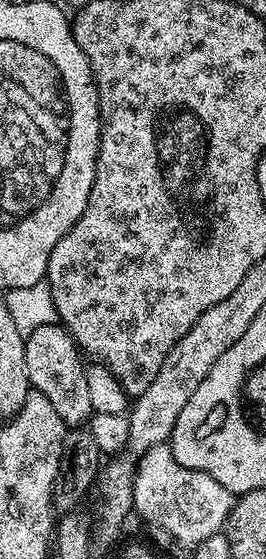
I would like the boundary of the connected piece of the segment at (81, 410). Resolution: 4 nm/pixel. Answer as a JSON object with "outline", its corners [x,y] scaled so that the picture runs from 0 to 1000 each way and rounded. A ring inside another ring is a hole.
{"outline":[[[222,578],[143,585],[98,605],[94,657],[109,662],[120,698],[169,707],[259,764],[323,762],[357,730],[335,707],[331,655],[312,653],[320,639],[282,608]]]}

